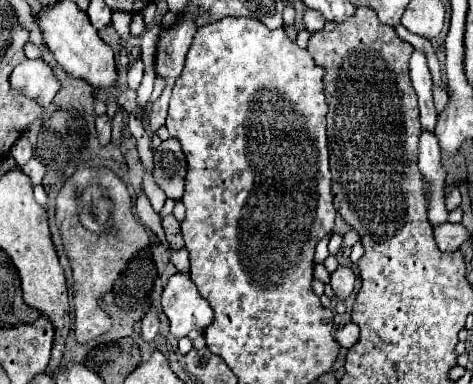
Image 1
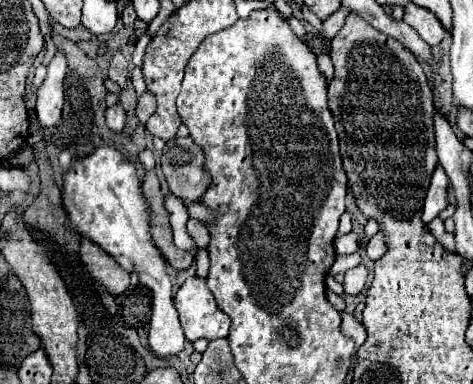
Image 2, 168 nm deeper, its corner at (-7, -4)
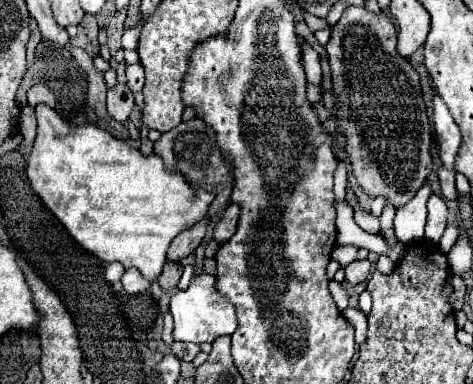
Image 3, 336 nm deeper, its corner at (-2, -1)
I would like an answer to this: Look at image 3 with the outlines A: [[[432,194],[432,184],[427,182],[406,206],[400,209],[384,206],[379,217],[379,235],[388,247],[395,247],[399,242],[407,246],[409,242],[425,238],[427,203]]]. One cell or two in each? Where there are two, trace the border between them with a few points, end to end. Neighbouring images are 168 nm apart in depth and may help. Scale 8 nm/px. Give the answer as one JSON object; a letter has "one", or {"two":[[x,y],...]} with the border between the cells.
{"A":{"two":[[397,209],[393,216],[392,227],[394,235],[399,241]]}}

